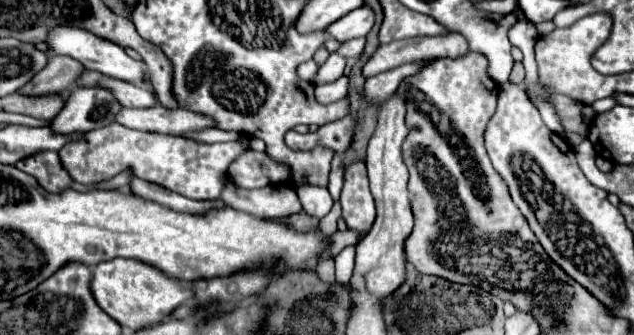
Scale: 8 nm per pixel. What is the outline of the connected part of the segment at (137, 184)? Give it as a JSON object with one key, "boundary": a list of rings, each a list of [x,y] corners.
{"boundary":[[[132,179],[130,183],[130,189],[134,195],[140,195],[144,199],[150,199],[150,201],[156,201],[160,205],[166,205],[174,211],[186,211],[186,213],[198,213],[198,211],[210,211],[212,207],[216,207],[218,203],[216,201],[194,201],[194,199],[186,199],[174,191],[168,191],[160,185],[154,185],[154,183],[148,183],[148,181],[142,181],[142,179]]]}

